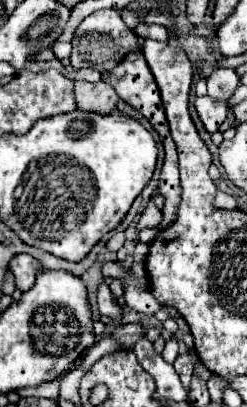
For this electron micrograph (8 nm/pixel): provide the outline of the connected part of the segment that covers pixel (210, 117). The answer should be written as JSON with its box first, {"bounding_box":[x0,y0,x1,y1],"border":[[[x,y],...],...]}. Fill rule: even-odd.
{"bounding_box":[194,96,228,134],"border":[[[208,96],[196,98],[194,106],[196,106],[196,112],[198,112],[204,128],[210,134],[214,134],[220,128],[220,124],[224,122],[224,118],[228,114],[228,106],[226,104],[218,104],[216,100],[210,100]]]}

